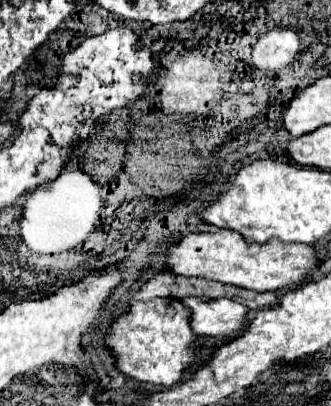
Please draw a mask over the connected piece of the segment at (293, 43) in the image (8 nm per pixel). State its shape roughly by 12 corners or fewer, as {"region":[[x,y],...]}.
{"region":[[274,29],[258,35],[252,61],[278,72],[298,53],[296,31]]}

